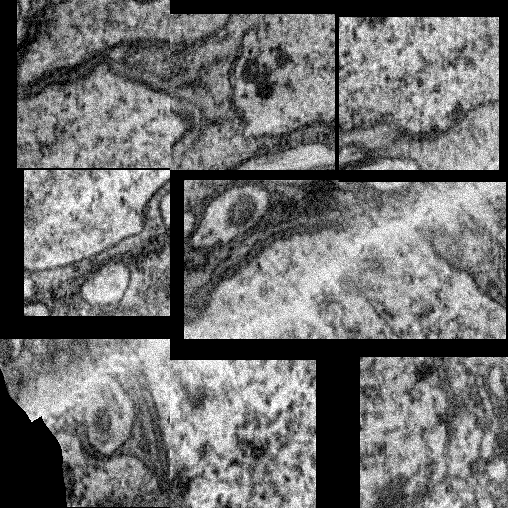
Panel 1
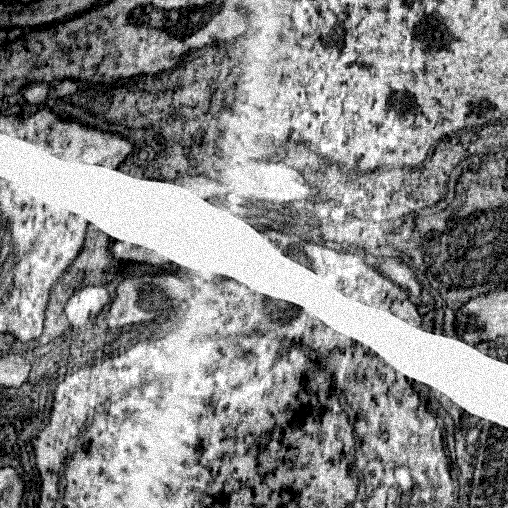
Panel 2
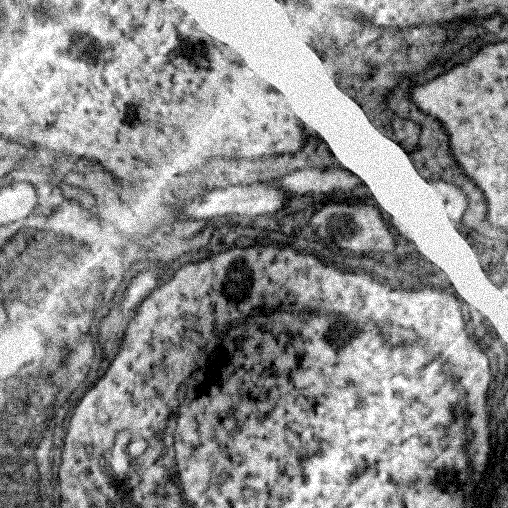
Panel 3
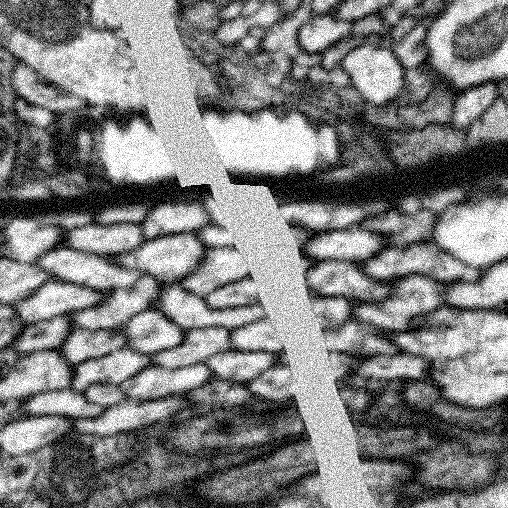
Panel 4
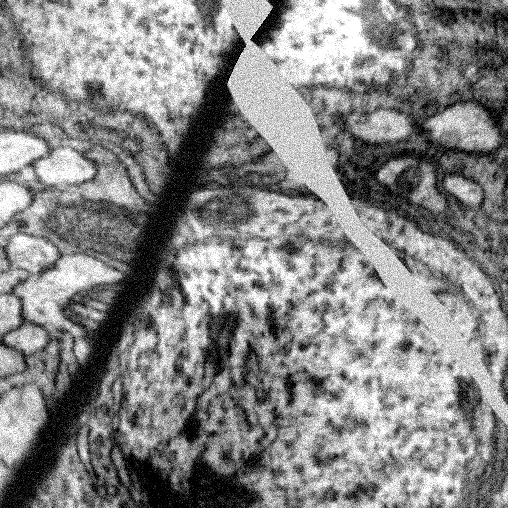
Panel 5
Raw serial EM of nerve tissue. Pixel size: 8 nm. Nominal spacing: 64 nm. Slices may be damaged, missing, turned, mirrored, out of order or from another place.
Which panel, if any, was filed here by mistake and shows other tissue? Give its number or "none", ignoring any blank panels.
4

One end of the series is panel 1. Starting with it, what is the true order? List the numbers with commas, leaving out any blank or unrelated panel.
1, 3, 2, 5

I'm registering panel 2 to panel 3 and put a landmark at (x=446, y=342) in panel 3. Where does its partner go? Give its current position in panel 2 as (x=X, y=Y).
(x=79, y=425)

